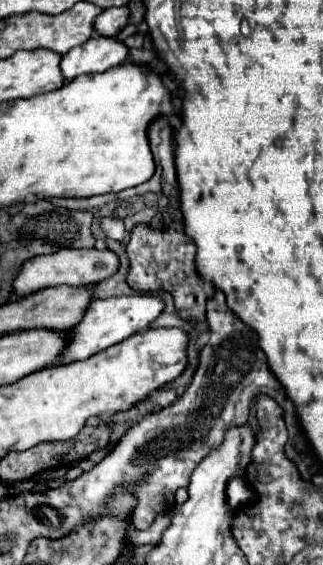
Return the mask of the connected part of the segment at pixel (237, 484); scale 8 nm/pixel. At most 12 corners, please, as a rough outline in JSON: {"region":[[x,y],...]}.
{"region":[[233,478],[227,486],[231,508],[251,500],[253,492],[243,478]]}

